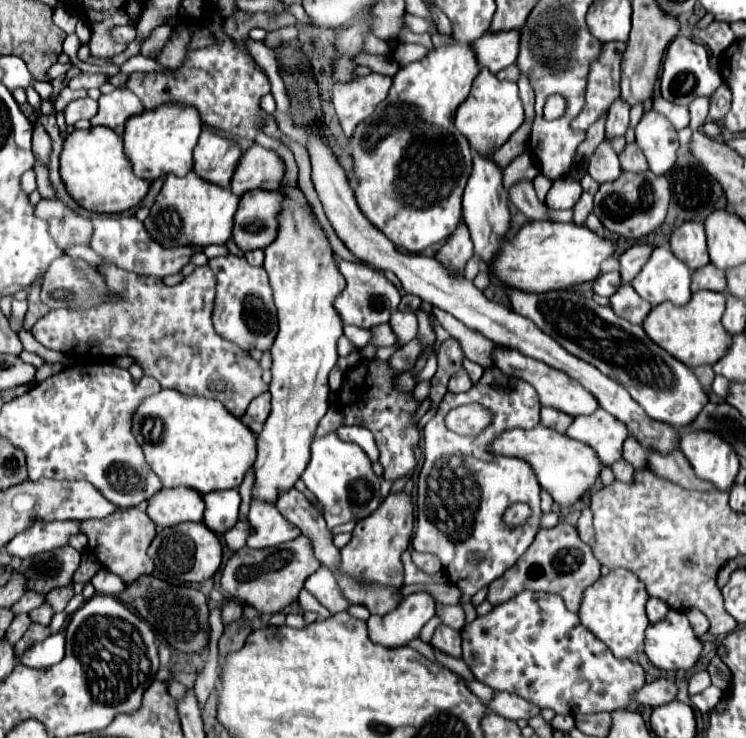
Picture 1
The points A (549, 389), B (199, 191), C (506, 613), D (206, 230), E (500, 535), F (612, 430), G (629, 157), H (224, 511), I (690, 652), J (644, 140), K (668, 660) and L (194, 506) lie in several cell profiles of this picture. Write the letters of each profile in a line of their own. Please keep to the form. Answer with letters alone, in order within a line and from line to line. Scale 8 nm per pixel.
A
B D
C
E
F
G
H
I K
J
L

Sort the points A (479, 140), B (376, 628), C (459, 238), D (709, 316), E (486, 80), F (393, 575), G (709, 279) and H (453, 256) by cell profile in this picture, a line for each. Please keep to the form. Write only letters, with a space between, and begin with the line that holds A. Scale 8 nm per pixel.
A E
B
C H
D
F
G

